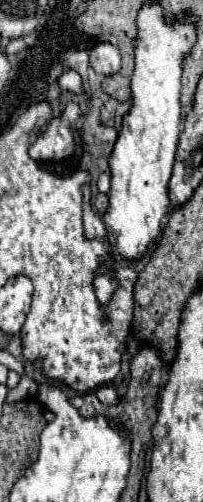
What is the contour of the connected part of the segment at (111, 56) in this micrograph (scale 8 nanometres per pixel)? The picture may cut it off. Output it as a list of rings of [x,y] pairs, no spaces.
[[[97,43],[89,51],[89,59],[91,59],[91,67],[99,75],[113,75],[121,67],[119,49],[115,45],[111,45],[111,43]]]

